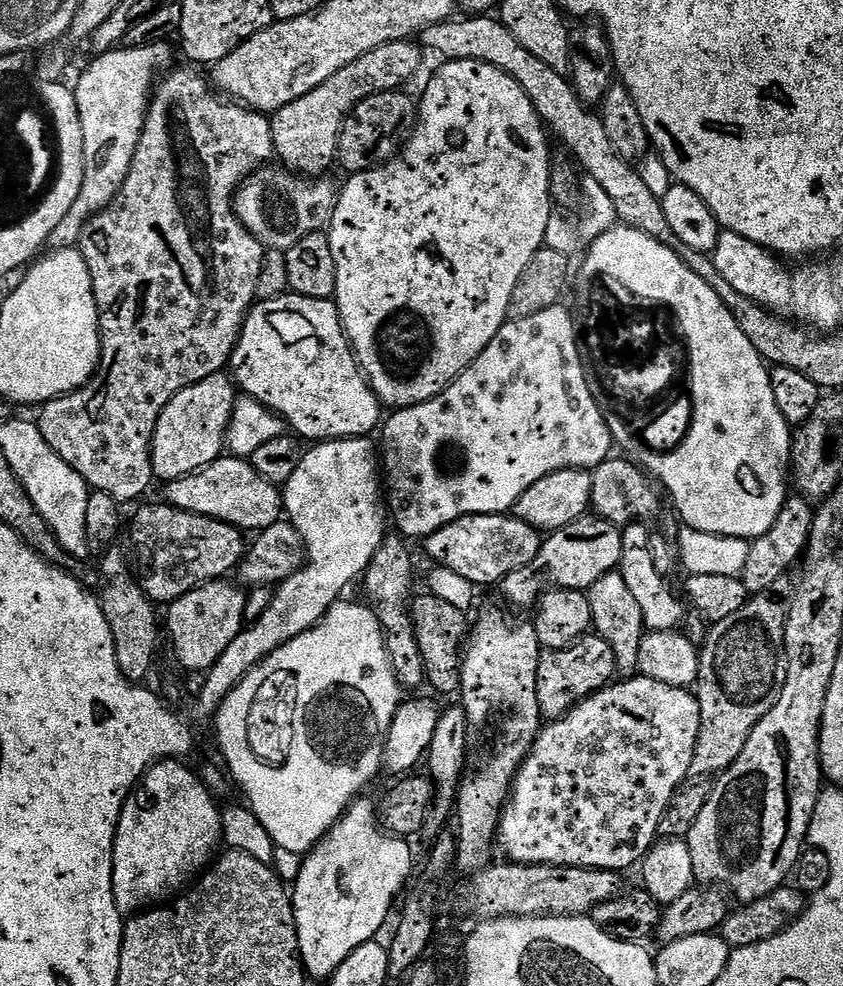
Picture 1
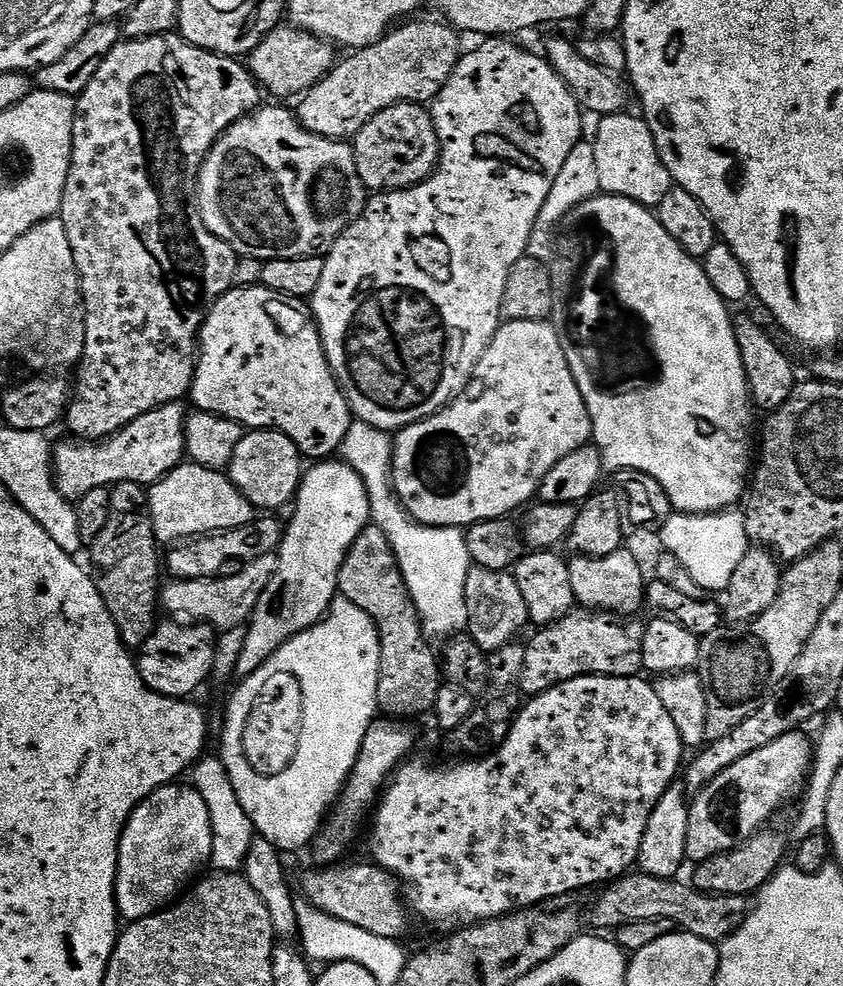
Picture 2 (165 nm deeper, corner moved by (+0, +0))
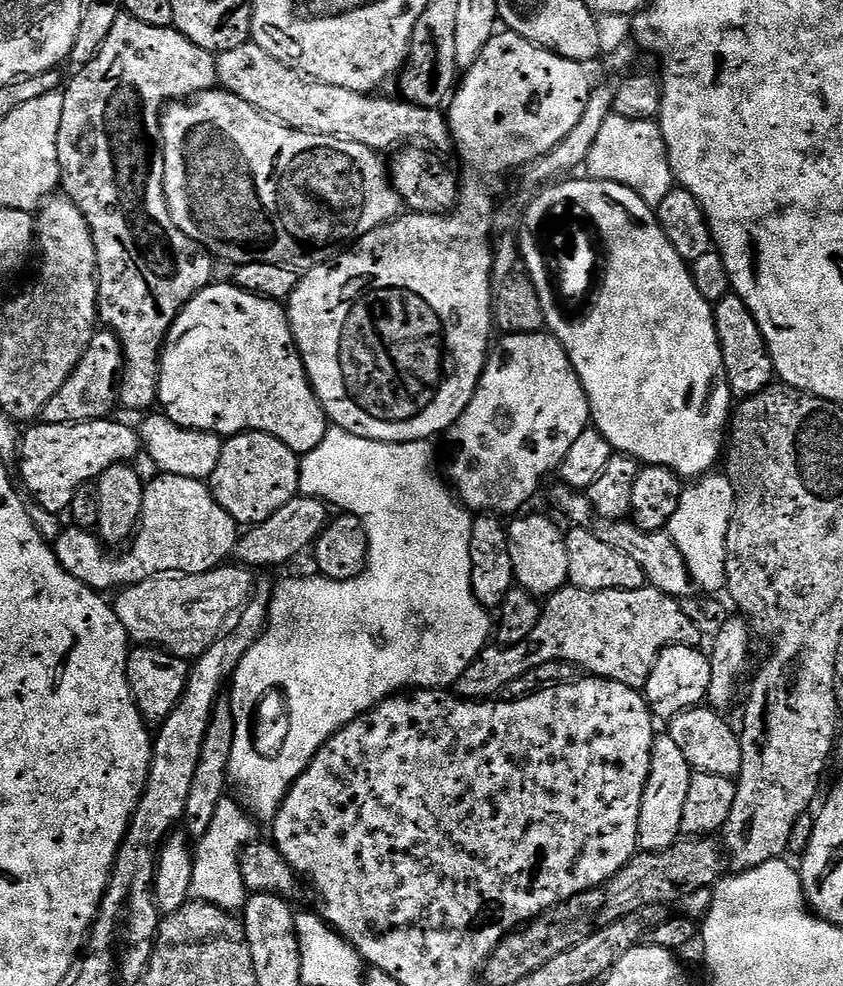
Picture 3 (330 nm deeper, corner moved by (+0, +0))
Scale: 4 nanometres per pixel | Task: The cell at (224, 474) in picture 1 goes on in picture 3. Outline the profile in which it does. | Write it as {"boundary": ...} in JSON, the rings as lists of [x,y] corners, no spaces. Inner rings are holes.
{"boundary":[[[156,474],[153,480],[147,481],[144,489],[144,501],[140,511],[138,531],[131,541],[130,547],[121,556],[111,556],[105,545],[95,535],[89,534],[83,528],[68,526],[54,541],[54,551],[58,562],[78,582],[95,588],[97,592],[107,593],[107,588],[123,590],[142,582],[151,576],[161,574],[202,574],[219,568],[225,563],[227,556],[231,557],[236,551],[238,525],[236,520],[222,510],[220,503],[212,497],[212,489],[205,481],[181,476]]]}

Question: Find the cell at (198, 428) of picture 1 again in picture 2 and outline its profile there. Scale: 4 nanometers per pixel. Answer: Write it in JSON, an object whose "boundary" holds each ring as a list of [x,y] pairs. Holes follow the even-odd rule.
{"boundary":[[[177,402],[142,414],[117,432],[99,442],[77,442],[68,438],[65,444],[55,445],[51,453],[52,480],[57,491],[68,501],[75,502],[82,494],[95,488],[108,488],[122,482],[151,486],[168,472],[173,472],[185,459],[185,405]]]}

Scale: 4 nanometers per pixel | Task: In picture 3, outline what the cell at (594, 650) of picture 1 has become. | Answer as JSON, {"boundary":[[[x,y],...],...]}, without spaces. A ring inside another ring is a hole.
{"boundary":[[[565,586],[543,601],[540,621],[530,638],[520,644],[482,649],[478,658],[474,658],[457,678],[454,691],[465,700],[492,698],[506,682],[514,682],[514,678],[526,674],[526,670],[555,660],[565,660],[583,671],[585,668],[588,671],[585,673],[593,677],[642,690],[663,648],[672,644],[695,648],[701,640],[698,626],[686,618],[679,599],[651,586],[634,590],[586,590]]]}

